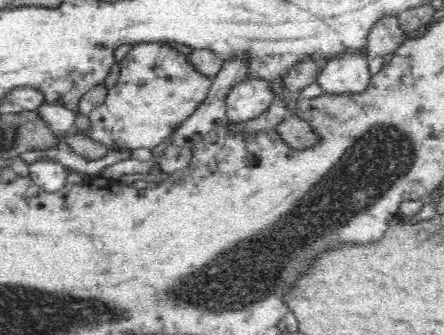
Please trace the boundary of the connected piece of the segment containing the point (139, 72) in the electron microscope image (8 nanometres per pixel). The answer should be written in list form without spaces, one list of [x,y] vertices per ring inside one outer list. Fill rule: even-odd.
[[[157,42],[132,45],[120,61],[120,78],[108,91],[104,105],[92,112],[92,131],[85,133],[108,150],[151,149],[170,138],[177,127],[191,118],[212,89],[212,78],[198,72],[174,46]]]

